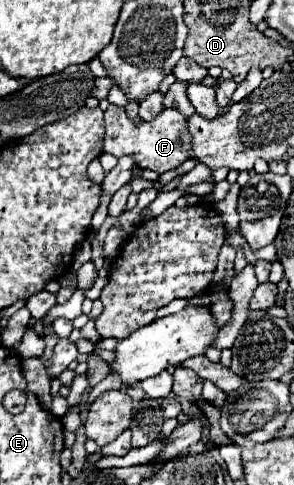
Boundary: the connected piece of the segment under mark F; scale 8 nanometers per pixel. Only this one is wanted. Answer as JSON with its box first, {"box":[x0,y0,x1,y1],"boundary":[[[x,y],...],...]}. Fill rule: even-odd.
{"box":[105,104,189,174],"boundary":[[[109,104],[109,108],[105,110],[105,152],[113,154],[115,158],[121,158],[123,154],[127,156],[135,156],[137,166],[141,166],[143,170],[155,170],[159,174],[177,168],[179,164],[183,164],[187,160],[187,152],[189,152],[189,132],[187,132],[187,120],[181,112],[175,112],[171,108],[165,108],[153,122],[131,122],[125,114],[123,108]]]}

